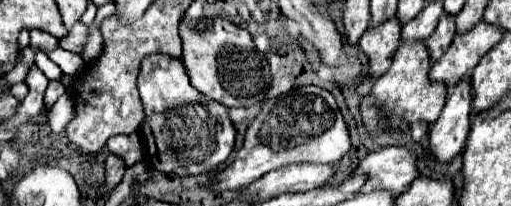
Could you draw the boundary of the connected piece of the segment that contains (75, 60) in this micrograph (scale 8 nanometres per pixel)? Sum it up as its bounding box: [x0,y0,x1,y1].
[48,48,84,76]

